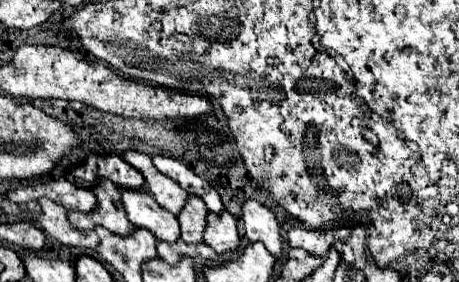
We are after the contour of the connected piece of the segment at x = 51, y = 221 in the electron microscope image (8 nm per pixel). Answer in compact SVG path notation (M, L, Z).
M45 197L39 199L39 205L41 205L41 213L37 213L35 219L47 235L55 237L63 245L77 245L77 247L91 247L91 249L97 247L99 243L97 233L93 229L91 231L75 229L67 221L67 211L61 205Z

